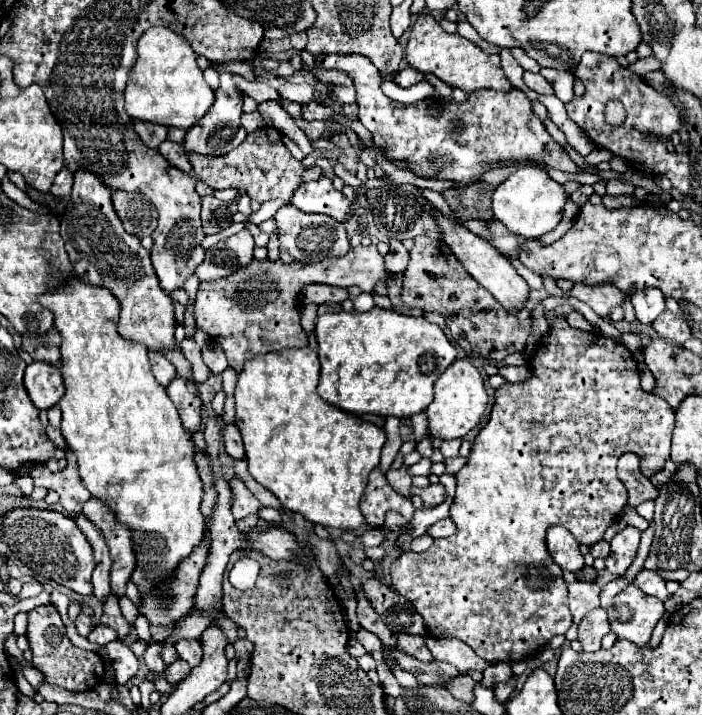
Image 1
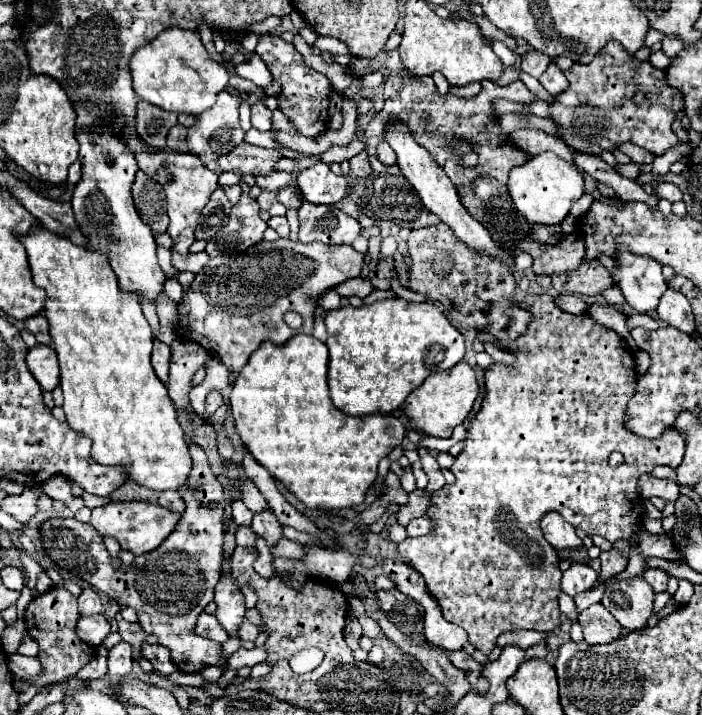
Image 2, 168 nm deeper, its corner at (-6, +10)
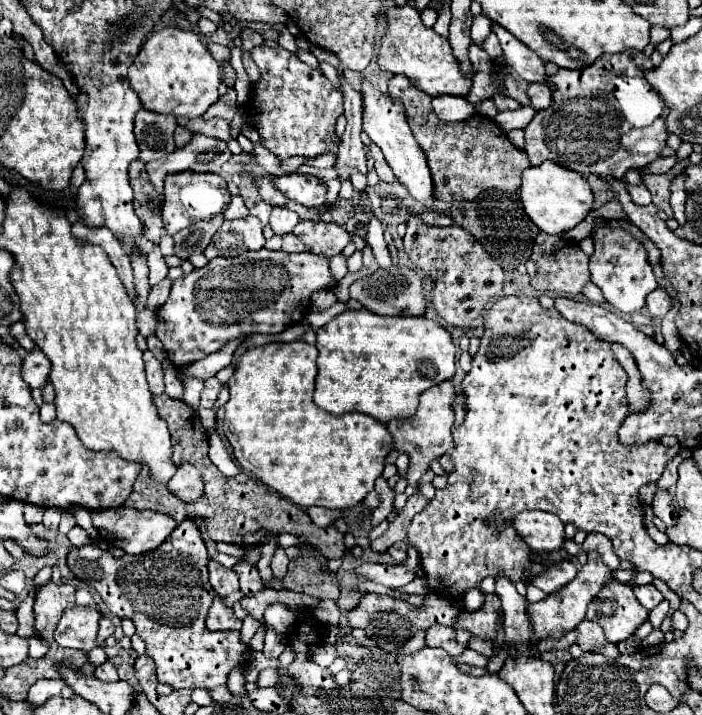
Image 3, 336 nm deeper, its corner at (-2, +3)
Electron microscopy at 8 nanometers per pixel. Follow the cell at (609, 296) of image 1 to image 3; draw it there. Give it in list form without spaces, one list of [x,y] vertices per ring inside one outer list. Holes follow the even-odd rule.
[[[540,233],[536,237],[534,249],[532,249],[532,261],[538,267],[536,277],[532,277],[532,287],[548,293],[548,295],[566,295],[566,297],[576,297],[582,293],[584,285],[590,281],[590,271],[588,271],[588,255],[576,245],[570,243],[562,237],[554,237],[548,233]]]

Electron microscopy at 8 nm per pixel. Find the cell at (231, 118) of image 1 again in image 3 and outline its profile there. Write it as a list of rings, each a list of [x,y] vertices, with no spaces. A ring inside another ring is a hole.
[[[194,133],[186,147],[176,149],[170,155],[164,155],[164,159],[146,163],[146,171],[148,171],[148,177],[154,185],[154,189],[158,191],[158,195],[162,199],[162,183],[168,173],[178,173],[178,171],[216,173],[232,157],[234,155],[230,153],[226,141]]]

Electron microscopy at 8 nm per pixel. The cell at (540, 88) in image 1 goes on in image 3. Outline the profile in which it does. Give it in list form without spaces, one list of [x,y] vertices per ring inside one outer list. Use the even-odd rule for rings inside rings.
[[[492,27],[492,31],[498,35],[498,41],[502,45],[504,57],[508,61],[508,65],[528,83],[532,81],[540,81],[546,79],[546,69],[544,69],[544,61],[538,59],[538,55],[528,49],[524,43],[520,43],[512,33],[504,31],[504,27]]]

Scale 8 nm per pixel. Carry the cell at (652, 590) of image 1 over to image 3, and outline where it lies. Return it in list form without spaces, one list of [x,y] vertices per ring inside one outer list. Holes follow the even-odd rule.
[[[652,583],[650,585],[636,585],[634,587],[634,595],[648,611],[662,601],[662,593]]]

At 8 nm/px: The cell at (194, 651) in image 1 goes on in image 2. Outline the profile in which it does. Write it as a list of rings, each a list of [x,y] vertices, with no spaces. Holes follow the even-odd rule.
[[[202,612],[200,618],[198,618],[196,632],[198,632],[200,636],[210,638],[210,640],[216,640],[216,642],[226,642],[226,640],[228,640],[228,634],[224,632],[224,628],[220,628],[220,622],[216,620],[216,614]]]

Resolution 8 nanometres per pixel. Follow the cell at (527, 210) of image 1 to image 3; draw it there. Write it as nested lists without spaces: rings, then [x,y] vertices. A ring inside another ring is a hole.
[[[544,163],[544,165],[528,167],[522,173],[520,201],[524,205],[526,215],[534,221],[534,225],[540,231],[548,235],[560,235],[576,227],[586,217],[586,213],[592,209],[594,195],[586,179],[582,175],[576,175],[576,171],[568,171],[556,163]]]

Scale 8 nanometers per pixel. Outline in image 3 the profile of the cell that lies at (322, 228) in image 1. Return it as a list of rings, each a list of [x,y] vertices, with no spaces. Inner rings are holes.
[[[302,219],[294,227],[294,235],[312,253],[322,253],[326,257],[334,257],[342,253],[342,249],[352,241],[350,233],[342,225],[324,223],[324,221],[308,221],[308,219]]]

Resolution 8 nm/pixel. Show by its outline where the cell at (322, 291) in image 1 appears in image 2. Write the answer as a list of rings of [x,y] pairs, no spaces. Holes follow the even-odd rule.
[[[358,276],[356,280],[346,280],[344,284],[338,284],[336,288],[334,288],[340,296],[346,296],[346,298],[350,298],[350,296],[358,296],[358,298],[366,298],[372,290],[374,290],[374,286],[372,286],[372,282],[366,278],[362,278],[362,276]]]

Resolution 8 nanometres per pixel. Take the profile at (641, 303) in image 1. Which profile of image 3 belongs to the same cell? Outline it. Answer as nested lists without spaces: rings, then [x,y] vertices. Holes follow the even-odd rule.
[[[598,219],[594,233],[594,257],[590,257],[590,275],[592,283],[598,285],[606,297],[606,301],[616,307],[620,313],[632,315],[636,311],[642,311],[646,305],[648,293],[652,293],[658,283],[652,271],[652,265],[648,261],[646,249],[640,241],[636,241],[630,233],[620,229],[616,221],[608,221],[608,227],[604,227],[606,219]]]

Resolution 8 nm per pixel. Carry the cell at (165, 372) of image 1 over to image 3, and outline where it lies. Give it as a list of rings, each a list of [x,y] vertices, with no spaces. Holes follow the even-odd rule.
[[[150,349],[144,351],[144,363],[146,363],[146,379],[148,379],[152,395],[162,395],[164,393],[164,369]]]

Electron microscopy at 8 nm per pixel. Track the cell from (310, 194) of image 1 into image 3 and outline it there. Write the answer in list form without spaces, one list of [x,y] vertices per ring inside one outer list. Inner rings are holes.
[[[290,173],[284,177],[274,177],[274,187],[280,189],[288,199],[306,205],[306,207],[318,207],[326,201],[326,183],[320,181],[314,175],[302,175],[302,173]]]

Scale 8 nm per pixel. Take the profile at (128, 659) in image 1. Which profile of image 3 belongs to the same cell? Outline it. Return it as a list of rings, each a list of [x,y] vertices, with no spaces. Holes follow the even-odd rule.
[[[104,661],[104,663],[96,669],[94,675],[96,675],[98,679],[102,679],[102,681],[118,681],[118,671],[116,671],[116,667],[114,667],[112,661]]]

